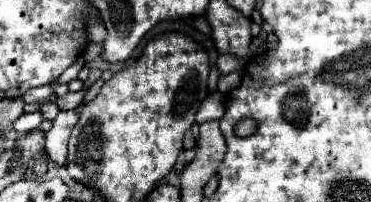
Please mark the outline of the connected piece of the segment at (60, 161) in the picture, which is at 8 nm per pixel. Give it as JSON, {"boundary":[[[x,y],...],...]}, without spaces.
{"boundary":[[[61,111],[53,121],[51,129],[45,133],[45,153],[55,165],[65,165],[67,141],[77,119],[79,115],[75,111]]]}

